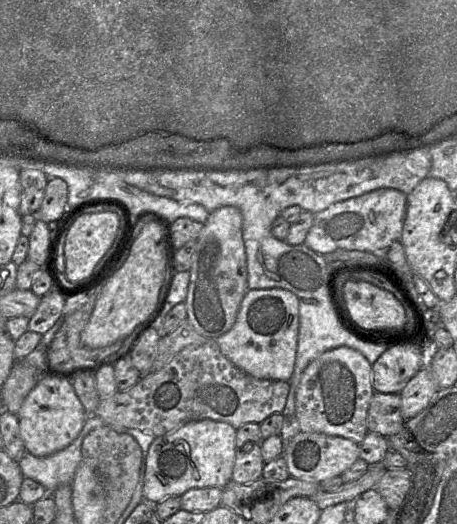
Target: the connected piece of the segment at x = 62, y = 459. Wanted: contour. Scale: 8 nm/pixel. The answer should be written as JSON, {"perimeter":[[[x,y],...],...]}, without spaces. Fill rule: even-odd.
{"perimeter":[[[88,416],[78,437],[65,449],[46,457],[25,453],[18,464],[23,478],[30,478],[43,485],[48,494],[59,486],[72,487],[76,470],[83,461],[81,448],[84,438],[92,430],[107,425],[96,416]]]}

